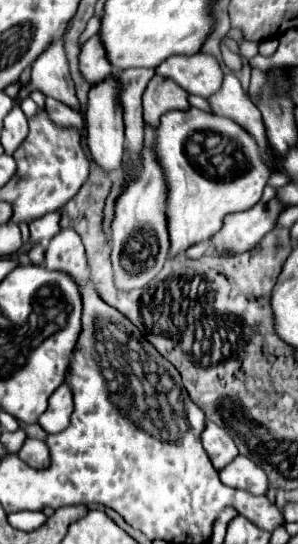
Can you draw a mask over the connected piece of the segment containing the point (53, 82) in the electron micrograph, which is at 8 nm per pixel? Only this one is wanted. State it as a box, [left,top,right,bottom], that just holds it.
[16,40,80,112]

